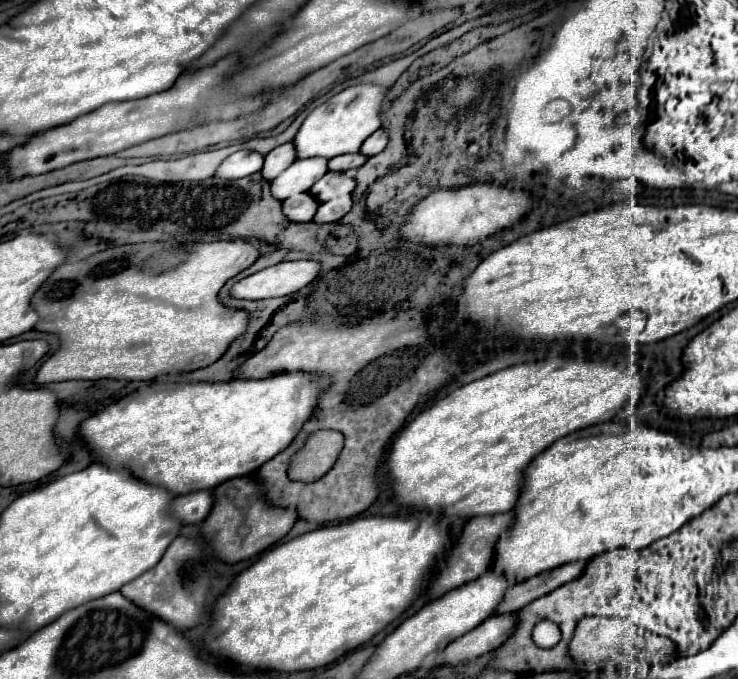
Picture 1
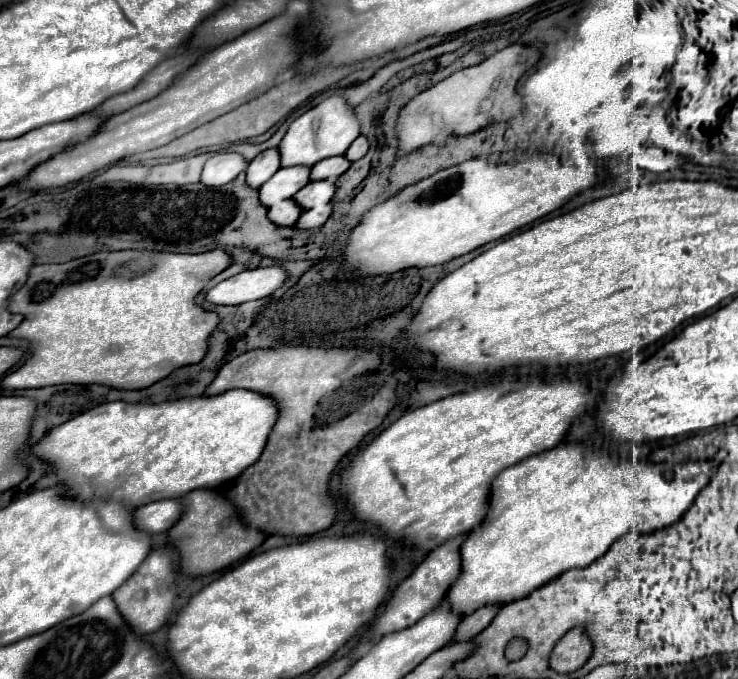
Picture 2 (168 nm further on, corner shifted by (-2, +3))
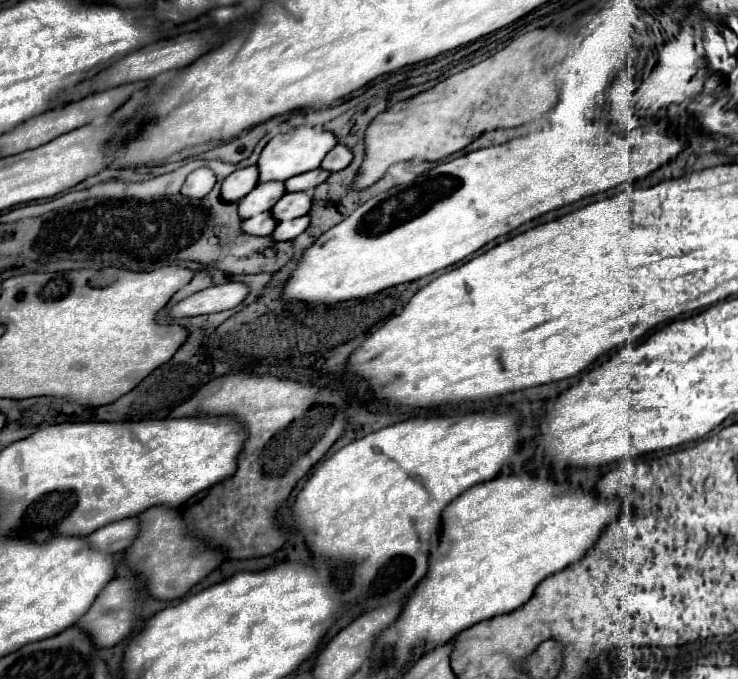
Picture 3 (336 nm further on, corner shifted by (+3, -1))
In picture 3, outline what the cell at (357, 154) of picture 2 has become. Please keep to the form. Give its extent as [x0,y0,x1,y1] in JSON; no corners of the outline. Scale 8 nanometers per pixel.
[322,145,352,173]

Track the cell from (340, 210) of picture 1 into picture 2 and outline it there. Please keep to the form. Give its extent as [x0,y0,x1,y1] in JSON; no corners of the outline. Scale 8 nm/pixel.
[297,203,331,229]

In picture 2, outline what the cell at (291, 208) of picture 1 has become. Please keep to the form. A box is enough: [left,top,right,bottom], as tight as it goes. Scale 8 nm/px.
[267,199,301,227]

